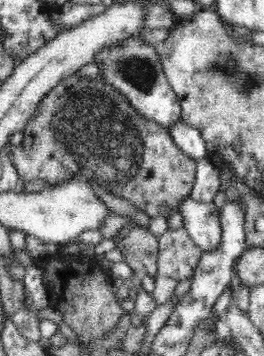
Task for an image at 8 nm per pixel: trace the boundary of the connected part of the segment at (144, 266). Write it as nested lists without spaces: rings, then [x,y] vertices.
[[[123,226],[119,232],[114,232],[117,236],[117,248],[121,249],[123,261],[140,276],[151,276],[155,279],[157,274],[157,254],[158,254],[158,237],[150,230],[143,228],[134,228],[133,226]]]

